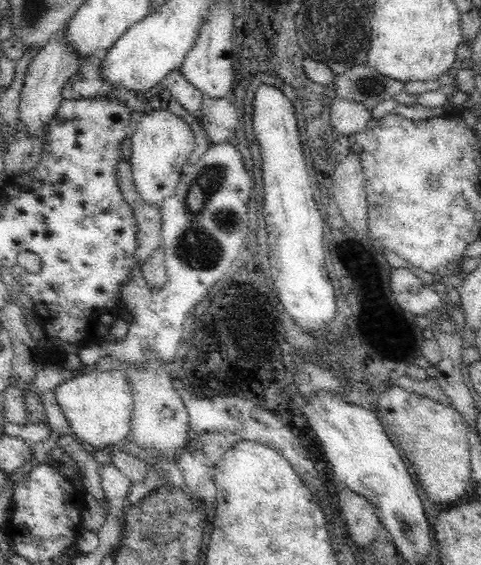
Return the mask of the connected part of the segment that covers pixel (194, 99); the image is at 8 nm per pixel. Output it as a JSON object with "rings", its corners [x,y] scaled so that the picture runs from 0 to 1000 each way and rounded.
{"rings":[[[372,122],[351,126],[351,133],[343,135],[335,154],[351,156],[360,172],[364,172],[364,179],[372,179],[401,207],[422,204],[422,198],[418,198],[422,166],[385,140]]]}

